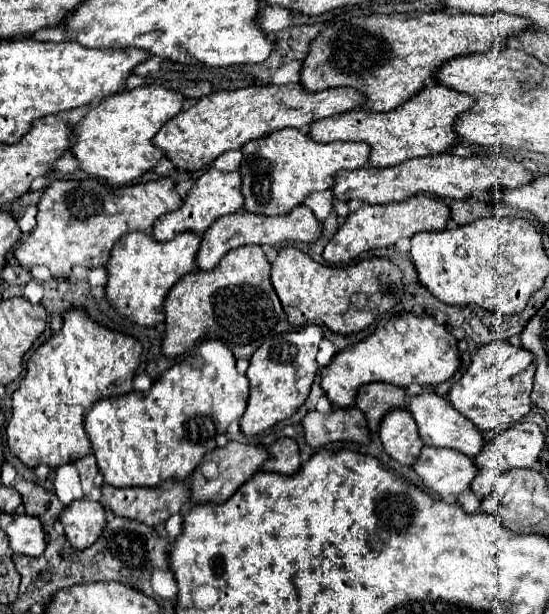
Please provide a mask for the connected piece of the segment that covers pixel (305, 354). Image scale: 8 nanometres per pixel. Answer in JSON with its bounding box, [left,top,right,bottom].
[240,325,322,437]

